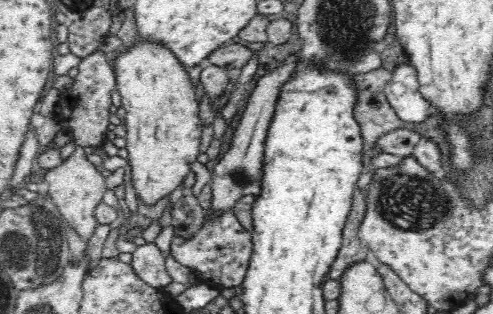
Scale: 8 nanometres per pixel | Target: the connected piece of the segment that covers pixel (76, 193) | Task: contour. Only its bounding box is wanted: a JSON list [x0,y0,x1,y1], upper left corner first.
[44,145,107,244]

